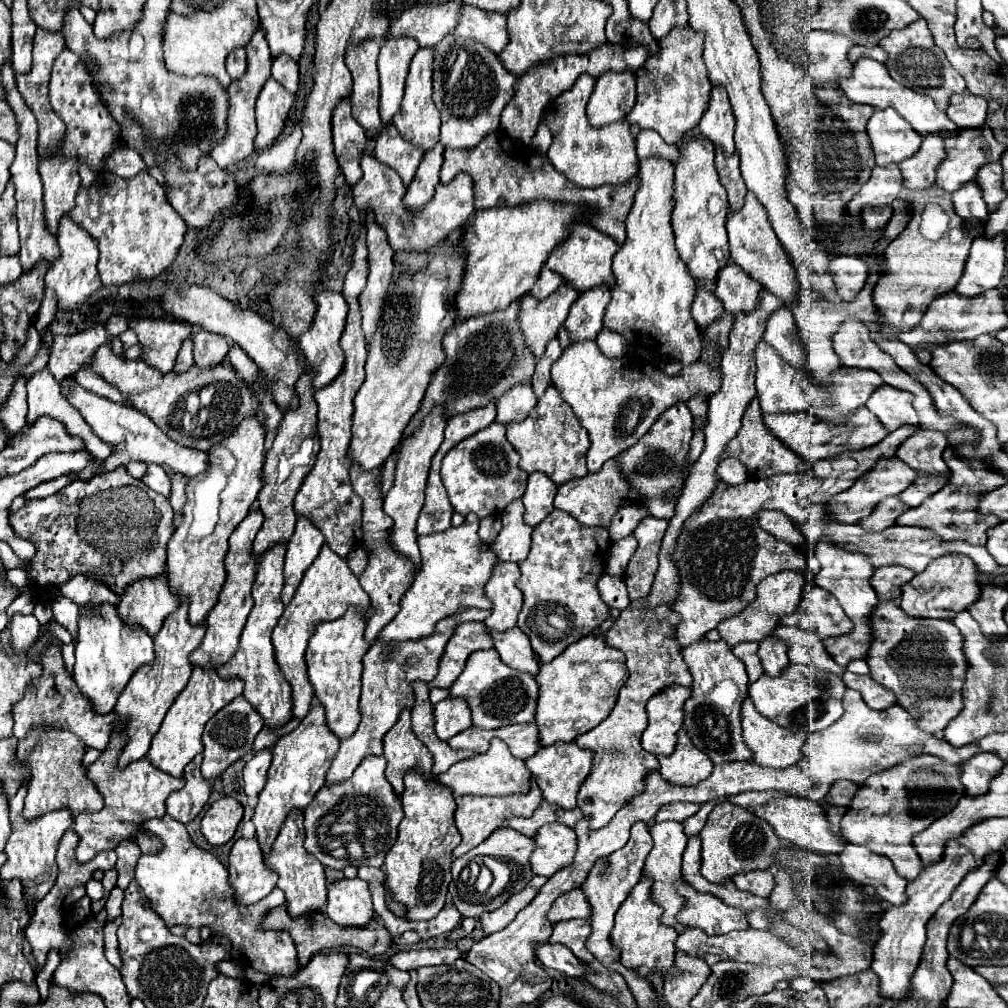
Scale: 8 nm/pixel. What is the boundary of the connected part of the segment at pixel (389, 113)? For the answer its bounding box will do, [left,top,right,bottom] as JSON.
[378,38,418,124]

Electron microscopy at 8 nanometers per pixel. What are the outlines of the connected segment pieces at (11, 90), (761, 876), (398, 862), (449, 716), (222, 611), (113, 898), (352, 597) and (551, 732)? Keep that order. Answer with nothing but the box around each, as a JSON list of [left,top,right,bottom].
[[2,64,60,272],[732,870,774,896],[386,768,460,920],[434,698,472,740],[190,510,262,668],[106,886,124,922],[272,548,370,718],[536,634,628,746]]

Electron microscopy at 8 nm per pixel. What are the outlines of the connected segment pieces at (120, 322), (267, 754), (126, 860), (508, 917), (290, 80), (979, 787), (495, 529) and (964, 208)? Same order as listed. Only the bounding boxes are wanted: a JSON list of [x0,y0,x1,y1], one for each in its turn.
[[106,316,128,336],[244,750,272,798],[114,840,142,890],[480,876,546,934],[272,56,298,94],[962,752,1006,796],[479,516,502,545],[952,180,988,224]]

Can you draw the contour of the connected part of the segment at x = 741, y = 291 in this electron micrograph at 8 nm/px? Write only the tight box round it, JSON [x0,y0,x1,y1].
[714,262,764,314]

